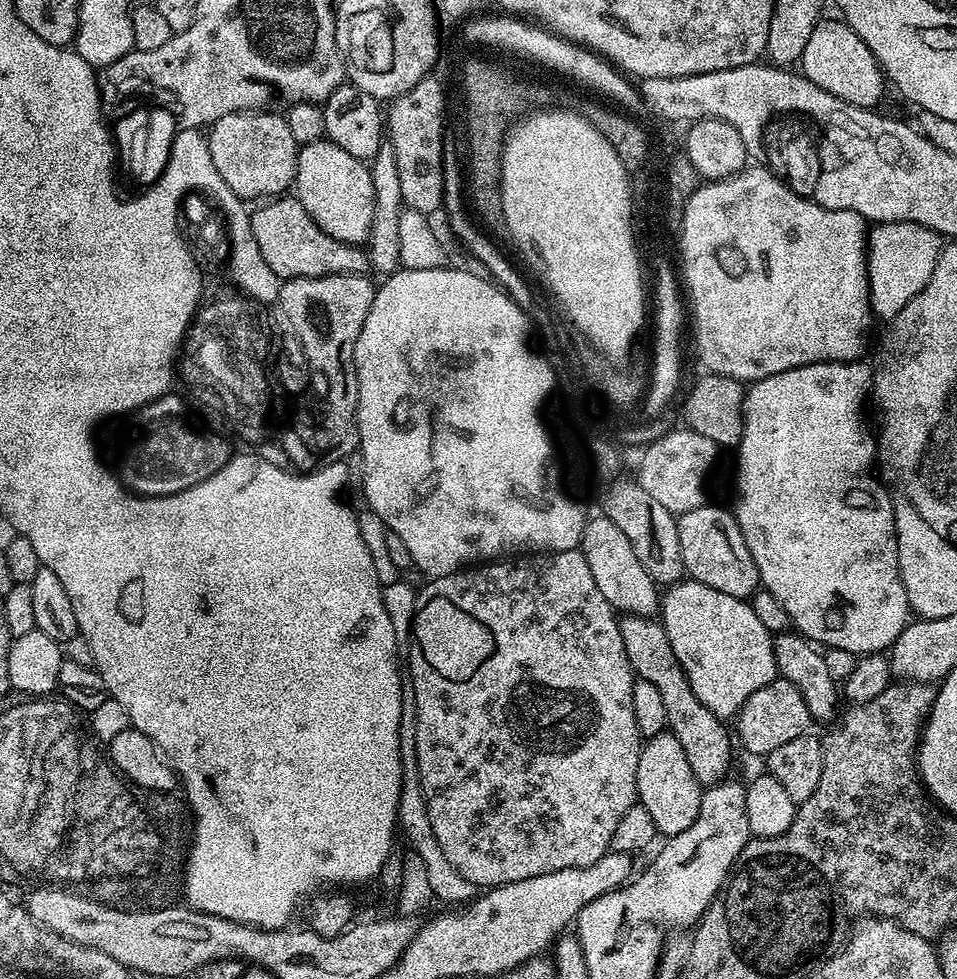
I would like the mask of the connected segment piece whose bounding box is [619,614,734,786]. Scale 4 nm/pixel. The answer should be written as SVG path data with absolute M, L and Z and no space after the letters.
M624 614L619 621L622 646L626 646L626 658L632 671L639 679L651 682L659 691L666 706L667 731L672 732L682 750L686 750L686 759L690 762L690 770L694 770L694 778L698 778L702 786L719 784L729 775L728 767L732 764L734 740L729 725L694 698L694 690L690 690L690 682L678 658L674 658L674 650L670 650L670 638L666 638L666 630L659 619Z

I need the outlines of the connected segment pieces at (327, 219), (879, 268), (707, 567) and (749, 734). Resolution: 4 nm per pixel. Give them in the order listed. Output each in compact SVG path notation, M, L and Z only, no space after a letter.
M327 138L305 144L296 153L294 195L328 240L367 245L374 222L374 182L365 161Z
M878 224L869 231L868 300L872 303L873 317L881 316L881 321L887 322L899 314L902 306L926 286L941 247L941 237L921 224Z
M706 502L701 508L679 513L676 525L684 570L691 579L714 586L714 590L739 600L748 600L758 591L761 587L758 566L754 566L740 524L729 509L727 512L724 508L715 508L712 502Z
M777 678L762 686L762 690L754 690L754 694L746 698L740 713L734 717L734 732L739 747L741 744L750 755L764 758L768 753L778 750L778 746L805 735L811 729L808 727L813 727L813 724L810 710L806 710L806 702L802 702L802 694L798 694L798 686Z

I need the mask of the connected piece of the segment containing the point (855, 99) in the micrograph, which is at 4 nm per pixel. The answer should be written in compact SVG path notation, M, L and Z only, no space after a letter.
M821 19L814 26L814 34L806 41L806 50L802 50L798 61L799 71L822 90L834 94L834 98L842 98L842 102L853 104L859 108L877 107L876 103L884 96L886 77L884 69L874 58L870 46L854 34L854 30L843 19Z

